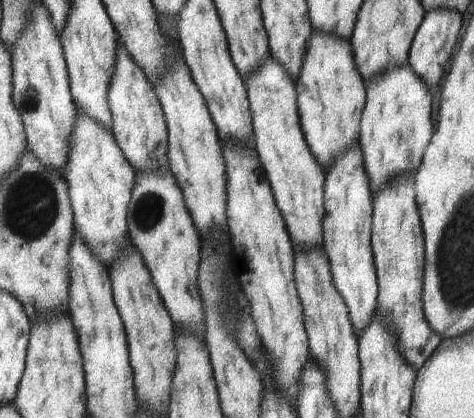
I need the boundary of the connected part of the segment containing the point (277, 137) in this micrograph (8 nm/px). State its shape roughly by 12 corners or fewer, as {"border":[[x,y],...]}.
{"border":[[272,55],[244,80],[293,245],[323,249],[326,171]]}

